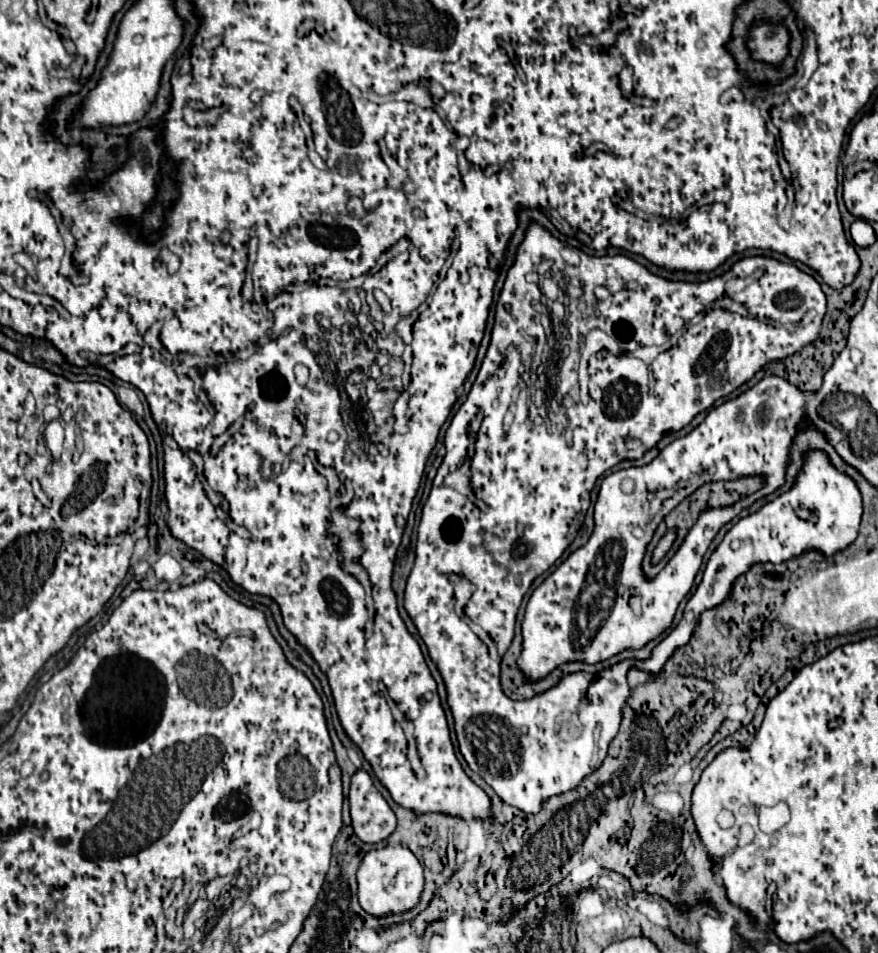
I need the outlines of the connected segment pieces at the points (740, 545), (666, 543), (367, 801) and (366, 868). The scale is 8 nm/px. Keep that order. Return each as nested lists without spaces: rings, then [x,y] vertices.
[[[824,450],[804,452],[804,464],[798,472],[794,486],[780,494],[776,500],[764,504],[758,512],[740,518],[724,536],[720,546],[710,554],[702,582],[696,592],[690,596],[682,620],[676,628],[664,636],[652,650],[648,660],[638,660],[638,666],[646,672],[660,674],[664,662],[672,656],[678,646],[688,644],[698,616],[730,596],[732,582],[746,572],[756,562],[784,562],[794,556],[800,556],[806,550],[820,550],[826,556],[832,556],[846,546],[850,546],[858,536],[860,516],[862,516],[862,496],[856,482],[834,468]]]
[[[668,530],[668,532],[666,532],[666,536],[660,540],[660,544],[658,544],[658,546],[656,546],[656,550],[654,550],[654,556],[652,556],[652,562],[654,562],[654,564],[656,564],[656,562],[660,562],[660,560],[662,560],[662,556],[670,550],[670,546],[672,546],[674,538],[676,538],[676,530]]]
[[[356,770],[352,774],[350,814],[356,836],[368,844],[382,842],[396,828],[394,812],[376,790],[366,770]]]
[[[388,844],[384,848],[376,848],[364,854],[360,866],[358,866],[358,896],[360,888],[370,888],[370,896],[360,896],[360,906],[374,914],[392,914],[392,912],[402,912],[412,908],[424,888],[424,876],[422,876],[422,864],[418,858],[402,844]]]

